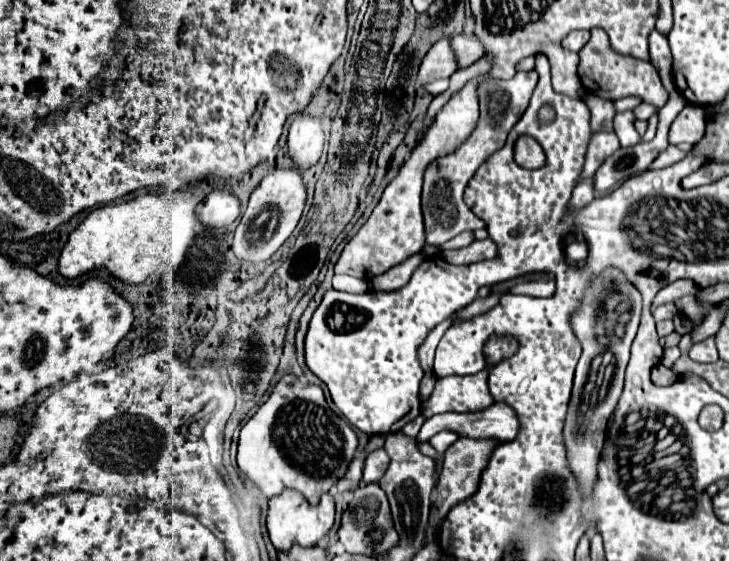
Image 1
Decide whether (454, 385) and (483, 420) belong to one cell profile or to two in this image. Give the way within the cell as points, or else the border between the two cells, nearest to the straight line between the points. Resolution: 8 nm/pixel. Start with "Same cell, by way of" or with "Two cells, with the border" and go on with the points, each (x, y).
Two cells, with the border (427, 418), (447, 412), (477, 413), (478, 411), (488, 409), (488, 407), (490, 407), (490, 405), (493, 405), (495, 402)

